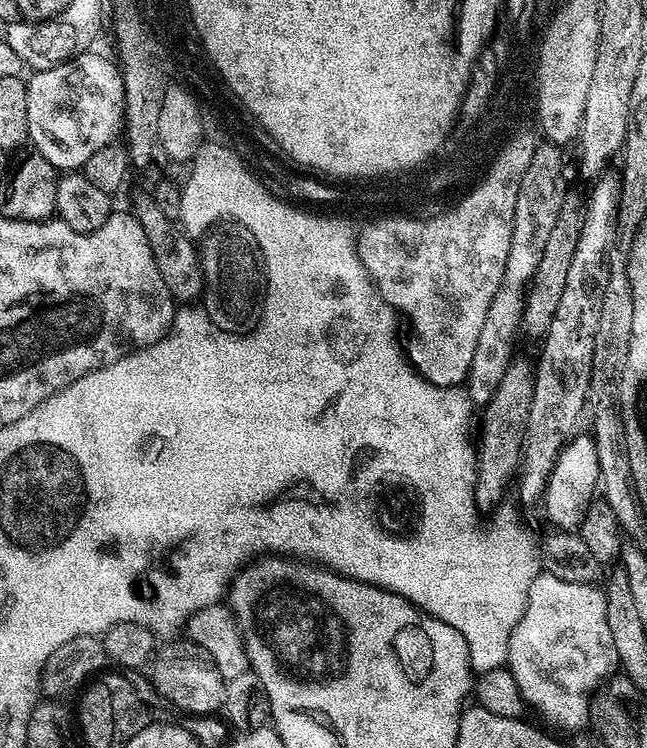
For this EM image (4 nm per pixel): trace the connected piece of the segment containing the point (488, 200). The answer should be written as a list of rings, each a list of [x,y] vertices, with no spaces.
[[[512,154],[502,161],[487,184],[453,215],[423,225],[407,221],[380,224],[368,229],[364,241],[358,245],[360,260],[384,299],[399,313],[404,315],[405,312],[412,322],[412,328],[416,331],[412,352],[410,348],[412,366],[424,379],[440,388],[463,385],[472,368],[474,346],[478,346],[478,334],[482,330],[486,310],[490,310],[490,302],[494,302],[494,294],[498,294],[498,286],[506,270],[513,197],[524,166],[525,155]]]

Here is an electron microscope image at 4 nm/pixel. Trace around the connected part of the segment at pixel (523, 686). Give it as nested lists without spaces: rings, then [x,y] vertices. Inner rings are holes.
[[[547,574],[536,576],[534,582],[530,582],[528,603],[524,606],[522,618],[510,634],[506,667],[514,674],[514,682],[518,682],[518,690],[525,705],[531,711],[533,708],[549,724],[549,729],[561,728],[564,732],[576,732],[587,724],[589,727],[592,698],[618,668],[614,637],[610,635],[610,625],[606,623],[606,598],[603,591],[590,584],[562,582],[562,578]]]

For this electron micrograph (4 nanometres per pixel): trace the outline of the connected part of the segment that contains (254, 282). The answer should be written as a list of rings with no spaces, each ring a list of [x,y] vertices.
[[[220,222],[203,237],[198,248],[203,276],[202,307],[218,330],[237,334],[251,333],[264,312],[268,274],[264,271],[264,255],[252,228],[244,222]]]

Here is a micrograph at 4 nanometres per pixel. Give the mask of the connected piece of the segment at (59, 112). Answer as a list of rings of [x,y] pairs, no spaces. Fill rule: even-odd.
[[[88,50],[53,68],[41,69],[27,81],[27,126],[31,145],[56,169],[81,169],[92,154],[111,147],[124,128],[124,102],[128,88],[119,65]]]

